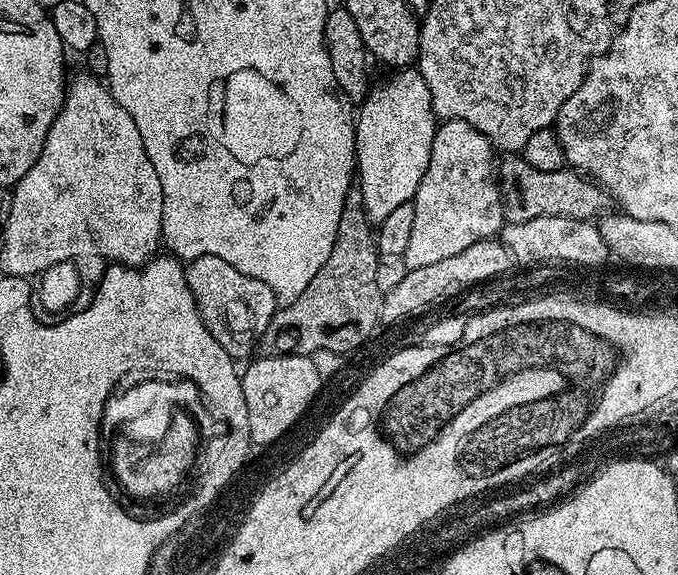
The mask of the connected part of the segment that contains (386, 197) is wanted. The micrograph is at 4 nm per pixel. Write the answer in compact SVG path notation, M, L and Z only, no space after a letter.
M419 67L397 68L388 75L392 76L386 77L381 84L373 83L369 87L368 95L359 101L354 116L358 187L362 190L362 202L366 206L368 221L374 226L379 226L396 207L402 206L402 202L416 197L422 174L426 174L426 166L430 166L430 150L438 127L438 118L430 102L430 86L426 86L426 78Z

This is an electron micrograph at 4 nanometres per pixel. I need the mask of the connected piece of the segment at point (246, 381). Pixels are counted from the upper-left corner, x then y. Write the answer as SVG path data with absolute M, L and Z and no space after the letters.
M266 356L253 359L248 369L243 369L242 398L246 398L252 422L252 435L256 440L272 440L280 435L301 408L312 399L320 376L310 356Z

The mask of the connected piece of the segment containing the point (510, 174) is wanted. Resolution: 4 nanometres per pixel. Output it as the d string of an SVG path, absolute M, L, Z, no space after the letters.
M508 154L498 164L500 194L504 197L504 219L510 224L530 222L530 218L565 216L595 221L605 211L606 193L595 180L565 166L562 170L534 170L523 155Z

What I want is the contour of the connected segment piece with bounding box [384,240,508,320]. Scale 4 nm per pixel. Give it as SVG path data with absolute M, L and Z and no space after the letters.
M483 240L474 242L474 246L454 254L454 258L433 262L431 266L410 268L406 278L402 278L402 282L398 282L394 290L384 293L385 298L388 299L384 315L388 317L388 320L392 320L393 317L402 316L406 312L417 311L424 304L444 299L444 296L460 291L460 288L464 288L466 284L472 284L473 280L484 279L495 272L500 272L500 269L507 268L507 263L508 255L503 248L500 248L500 245L494 244L491 240Z

